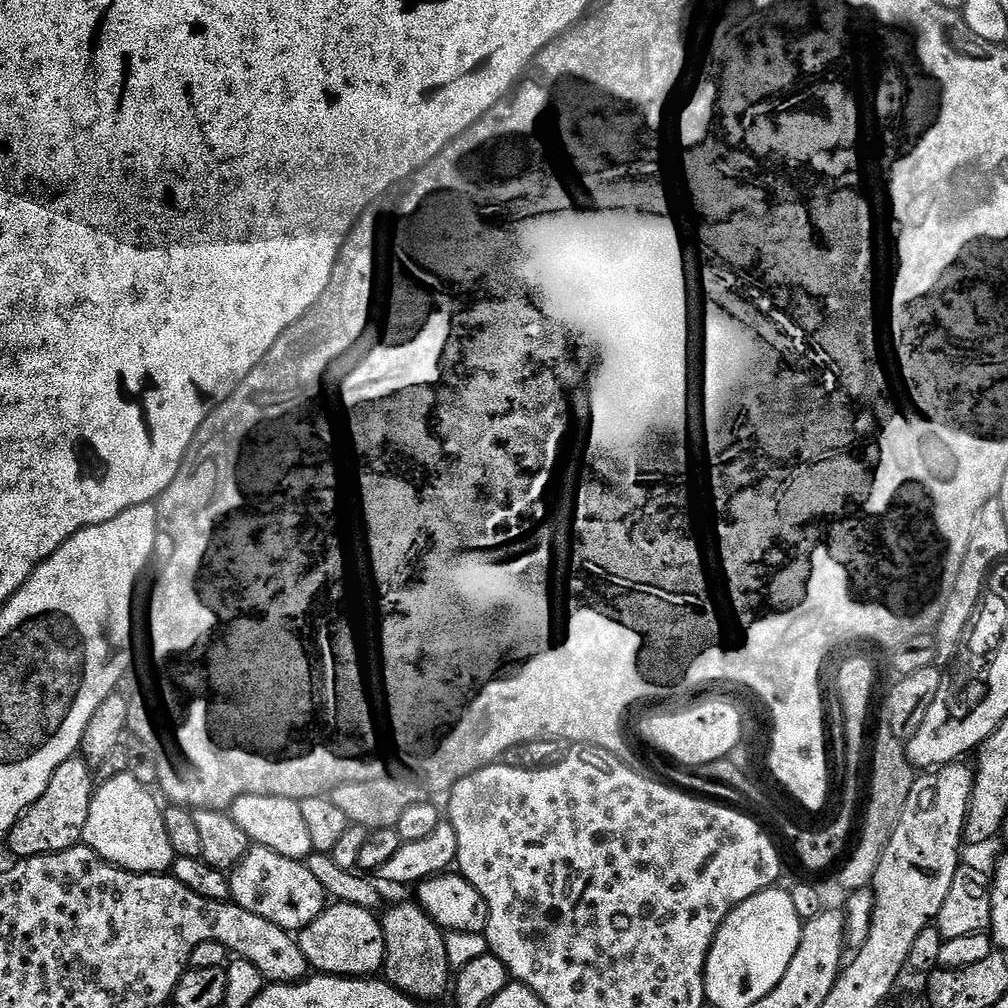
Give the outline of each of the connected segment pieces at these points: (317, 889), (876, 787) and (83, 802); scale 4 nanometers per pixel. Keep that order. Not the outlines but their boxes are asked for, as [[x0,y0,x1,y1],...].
[[228,846,326,934],[820,730,914,910],[6,758,94,858]]

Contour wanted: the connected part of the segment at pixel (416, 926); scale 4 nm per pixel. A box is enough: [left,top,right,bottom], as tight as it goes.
[381,903,450,1000]

